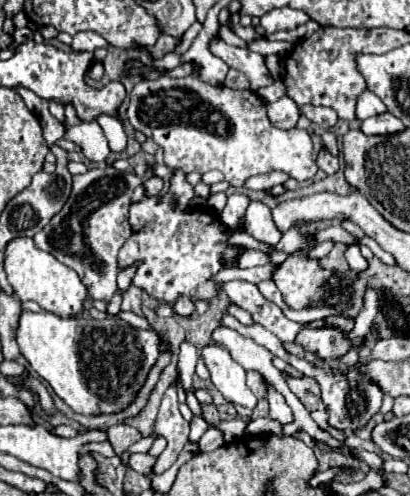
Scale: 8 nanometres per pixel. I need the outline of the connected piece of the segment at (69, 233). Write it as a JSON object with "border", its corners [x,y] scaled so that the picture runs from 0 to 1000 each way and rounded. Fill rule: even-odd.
{"border":[[[227,339],[207,351],[178,355],[178,387],[144,431],[80,476],[100,504],[120,504],[144,528],[178,540],[202,573],[217,581],[227,605],[271,605],[285,585],[285,512],[305,484],[320,476],[315,460],[315,399],[349,363],[315,347],[280,339]]]}

